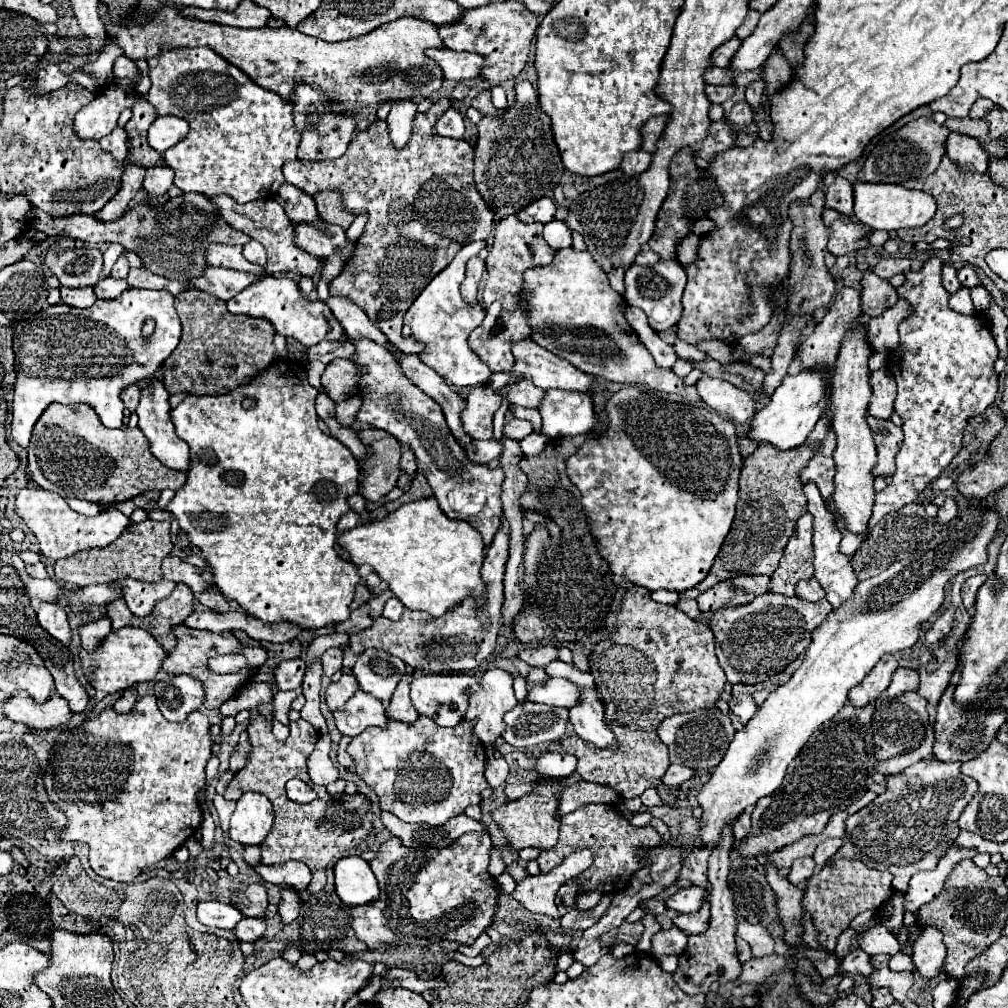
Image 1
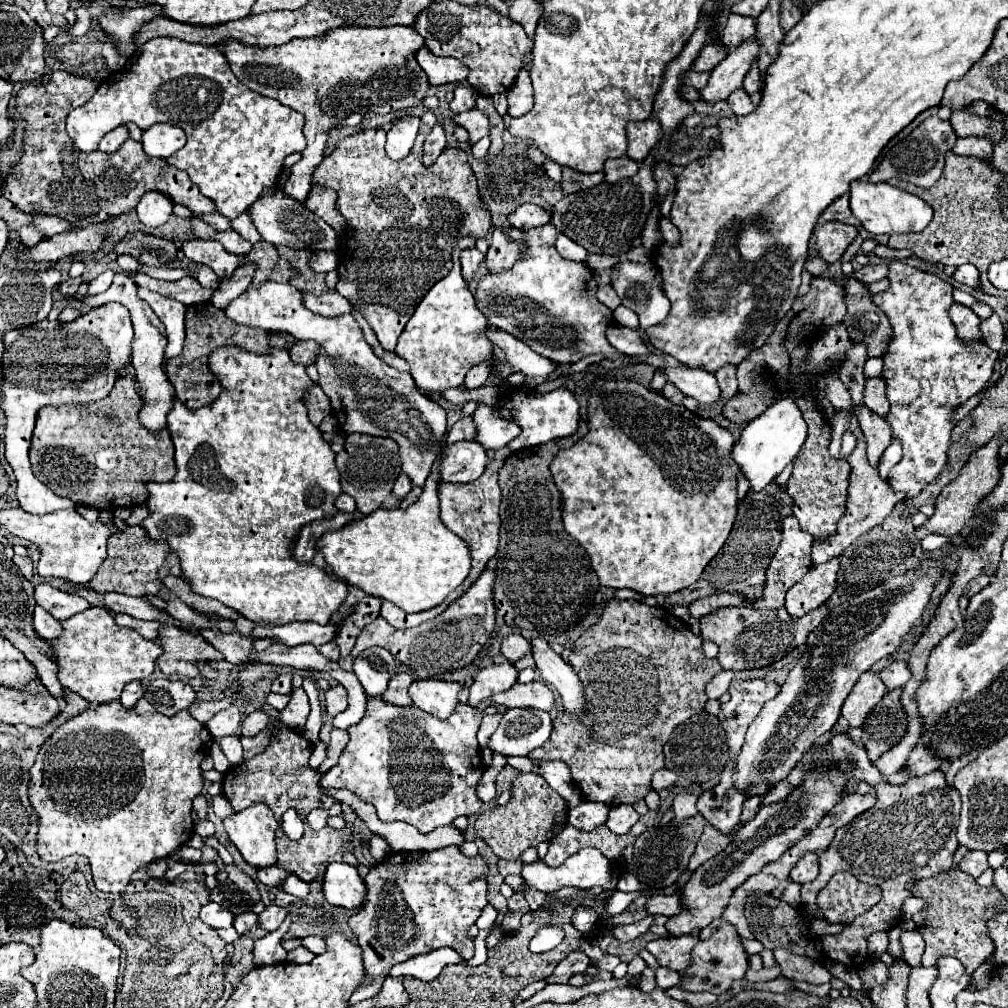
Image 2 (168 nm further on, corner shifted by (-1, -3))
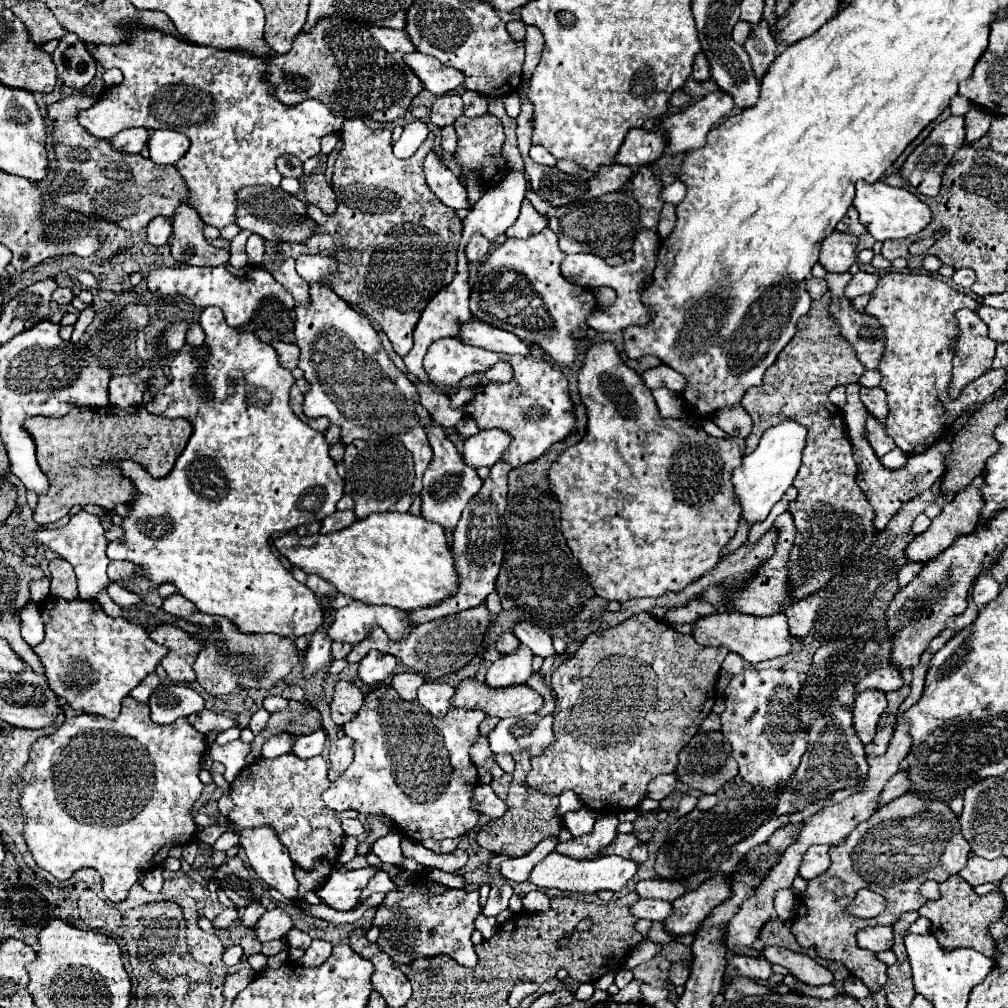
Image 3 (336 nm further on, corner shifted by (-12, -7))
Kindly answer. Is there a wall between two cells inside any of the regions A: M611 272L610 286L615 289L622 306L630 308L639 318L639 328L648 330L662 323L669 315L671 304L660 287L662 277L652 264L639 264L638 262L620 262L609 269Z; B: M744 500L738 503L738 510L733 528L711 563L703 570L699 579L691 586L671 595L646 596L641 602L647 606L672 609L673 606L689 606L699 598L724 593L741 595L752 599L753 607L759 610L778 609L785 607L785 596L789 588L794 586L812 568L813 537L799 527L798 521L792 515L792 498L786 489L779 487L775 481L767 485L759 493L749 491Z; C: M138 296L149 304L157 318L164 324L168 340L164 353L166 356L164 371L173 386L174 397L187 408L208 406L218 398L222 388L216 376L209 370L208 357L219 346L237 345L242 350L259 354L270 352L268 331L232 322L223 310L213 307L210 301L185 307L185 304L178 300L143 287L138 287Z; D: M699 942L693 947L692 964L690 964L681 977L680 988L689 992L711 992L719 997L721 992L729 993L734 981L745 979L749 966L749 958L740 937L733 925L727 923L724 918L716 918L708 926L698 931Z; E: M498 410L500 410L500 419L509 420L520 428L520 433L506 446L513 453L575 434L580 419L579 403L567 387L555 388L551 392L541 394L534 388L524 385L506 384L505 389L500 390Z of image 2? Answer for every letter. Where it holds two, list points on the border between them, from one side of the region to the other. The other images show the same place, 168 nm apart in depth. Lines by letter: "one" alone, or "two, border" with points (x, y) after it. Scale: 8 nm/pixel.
A: one
B: two, border (791, 515), (780, 522), (778, 546), (766, 567), (761, 593), (753, 600)
C: two, border (187, 307), (184, 319), (185, 336), (181, 351), (177, 355), (166, 359)
D: one
E: one

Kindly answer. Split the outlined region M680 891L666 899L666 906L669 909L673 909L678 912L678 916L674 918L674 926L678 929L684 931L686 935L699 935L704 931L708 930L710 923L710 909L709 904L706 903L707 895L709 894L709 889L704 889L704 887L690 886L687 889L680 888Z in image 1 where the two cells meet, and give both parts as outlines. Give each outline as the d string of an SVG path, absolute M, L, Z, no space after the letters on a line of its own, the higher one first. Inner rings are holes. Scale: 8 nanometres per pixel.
M690 886L687 889L680 888L680 891L666 899L666 906L678 914L697 913L706 904L709 889L704 887Z
M706 903L697 913L679 914L674 918L673 923L686 935L699 935L699 933L708 930L710 915L709 904Z

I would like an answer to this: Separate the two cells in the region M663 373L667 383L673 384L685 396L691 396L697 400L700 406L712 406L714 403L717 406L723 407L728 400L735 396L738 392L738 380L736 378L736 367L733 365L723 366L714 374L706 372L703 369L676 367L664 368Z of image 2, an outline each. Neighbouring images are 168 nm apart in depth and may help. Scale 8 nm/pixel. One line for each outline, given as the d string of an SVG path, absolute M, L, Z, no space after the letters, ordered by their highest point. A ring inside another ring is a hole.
M733 365L723 366L714 375L717 379L718 386L721 389L719 401L715 404L723 407L728 400L738 392L738 380L736 378L736 367Z
M686 366L664 368L663 373L667 383L676 386L685 396L697 400L700 406L712 406L719 401L721 389L714 374Z

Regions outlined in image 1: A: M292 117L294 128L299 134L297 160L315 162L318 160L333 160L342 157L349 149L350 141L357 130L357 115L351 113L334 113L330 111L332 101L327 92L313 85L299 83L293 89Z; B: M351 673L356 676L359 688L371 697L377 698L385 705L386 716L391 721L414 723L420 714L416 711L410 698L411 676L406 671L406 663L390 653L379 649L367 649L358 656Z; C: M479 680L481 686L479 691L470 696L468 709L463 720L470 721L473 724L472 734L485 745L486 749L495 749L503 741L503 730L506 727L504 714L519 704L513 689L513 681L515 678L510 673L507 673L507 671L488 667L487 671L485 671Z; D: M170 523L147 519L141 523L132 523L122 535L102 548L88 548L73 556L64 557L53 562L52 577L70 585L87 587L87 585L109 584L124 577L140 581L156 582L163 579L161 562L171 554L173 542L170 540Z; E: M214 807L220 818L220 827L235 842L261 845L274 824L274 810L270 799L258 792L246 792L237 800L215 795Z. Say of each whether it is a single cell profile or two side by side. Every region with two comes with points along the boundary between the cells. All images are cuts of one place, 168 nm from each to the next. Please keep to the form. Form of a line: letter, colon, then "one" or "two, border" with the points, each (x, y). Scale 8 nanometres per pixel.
A: one
B: two, border (405, 673), (397, 683), (387, 706)
C: one
D: one
E: two, border (235, 800), (228, 823), (229, 832)

